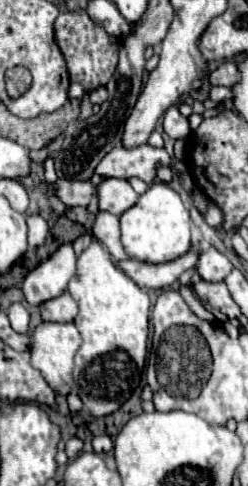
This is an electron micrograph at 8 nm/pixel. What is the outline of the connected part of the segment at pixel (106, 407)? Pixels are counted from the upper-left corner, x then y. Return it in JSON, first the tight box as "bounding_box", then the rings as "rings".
{"bounding_box":[67,239,149,417],"rings":[[[93,239],[93,243],[77,259],[77,275],[69,281],[67,291],[79,305],[75,327],[83,343],[75,355],[73,377],[83,407],[95,417],[105,417],[121,407],[141,383],[147,357],[149,335],[149,295],[125,275],[111,259],[109,251]]]}

